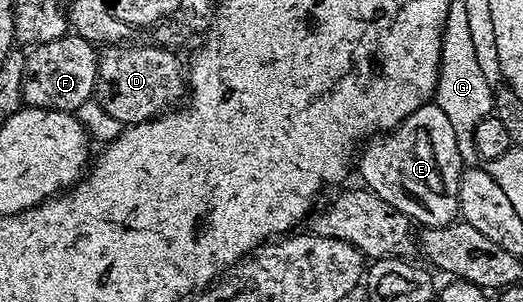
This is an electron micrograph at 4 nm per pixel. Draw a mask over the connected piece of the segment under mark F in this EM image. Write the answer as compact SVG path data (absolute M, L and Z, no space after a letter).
M69 34L62 38L54 38L45 44L35 45L27 53L24 62L24 94L22 97L25 105L72 112L82 102L93 99L97 88L98 52L93 41L86 37Z

